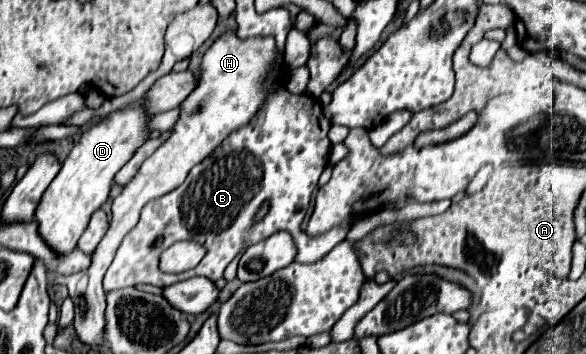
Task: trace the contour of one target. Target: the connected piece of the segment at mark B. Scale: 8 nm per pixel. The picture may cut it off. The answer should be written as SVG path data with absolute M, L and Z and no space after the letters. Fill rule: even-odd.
M282 86L272 88L272 90L264 88L264 92L268 92L264 104L258 108L256 116L246 126L228 134L224 138L224 142L208 158L204 158L200 164L196 164L178 190L172 190L172 192L164 194L162 198L156 198L144 206L140 222L126 234L126 238L122 240L120 248L116 250L116 256L104 276L106 292L118 290L118 288L128 288L128 286L138 286L138 284L152 284L156 288L166 288L174 282L188 280L192 276L206 276L216 282L222 278L226 266L234 260L234 256L240 252L244 242L252 244L252 242L264 240L266 236L280 232L280 230L286 230L294 236L294 244L298 248L298 262L316 262L316 260L324 258L336 244L340 244L346 238L354 220L348 220L316 238L310 238L300 228L304 214L308 210L308 204L310 204L312 190L318 186L318 178L328 164L328 152L330 152L330 140L326 136L330 122L322 116L320 102L308 94L298 94L298 96L290 94ZM264 200L270 200L270 212L266 214L266 218L262 222L254 224L254 214L258 212L258 206ZM156 238L162 238L160 246L154 246ZM176 240L196 240L208 252L196 268L182 272L182 274L164 274L158 268L160 254L168 246L172 246Z

